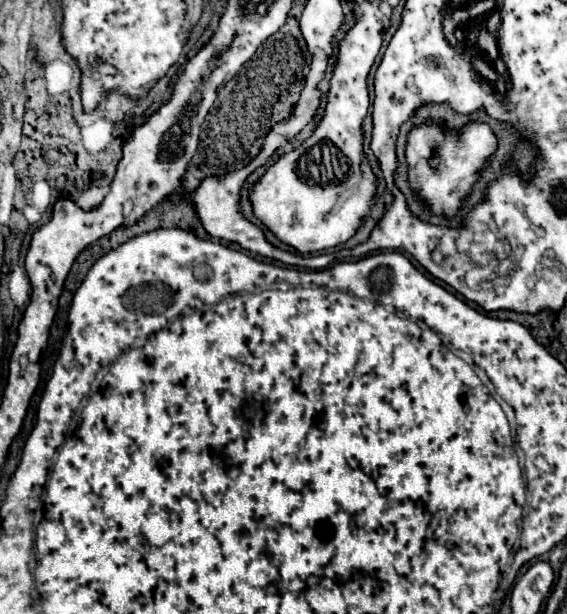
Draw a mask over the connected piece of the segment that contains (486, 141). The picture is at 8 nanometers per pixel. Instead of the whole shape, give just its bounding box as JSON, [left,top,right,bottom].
[407,124,497,216]

